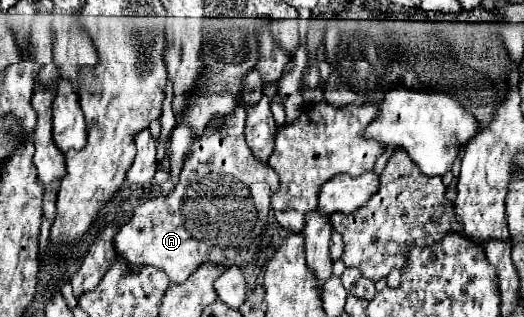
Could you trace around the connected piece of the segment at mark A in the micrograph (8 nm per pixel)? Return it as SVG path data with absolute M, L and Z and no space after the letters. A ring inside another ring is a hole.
M238 101L222 127L208 125L204 135L194 139L180 183L170 193L136 207L132 219L118 229L116 255L128 261L130 271L156 267L168 275L170 283L184 283L204 261L242 267L260 253L260 233L266 227L270 195L278 189L278 175L252 155L244 139L244 121L246 109Z

